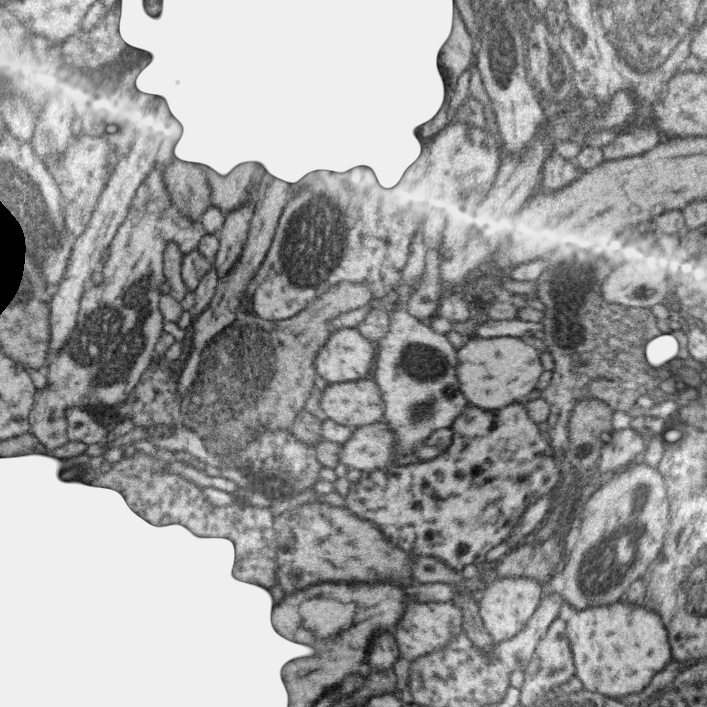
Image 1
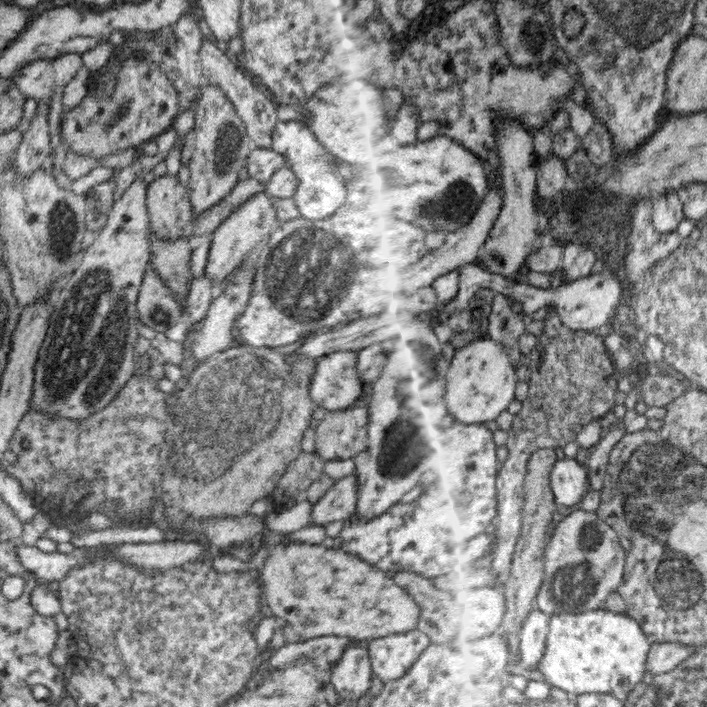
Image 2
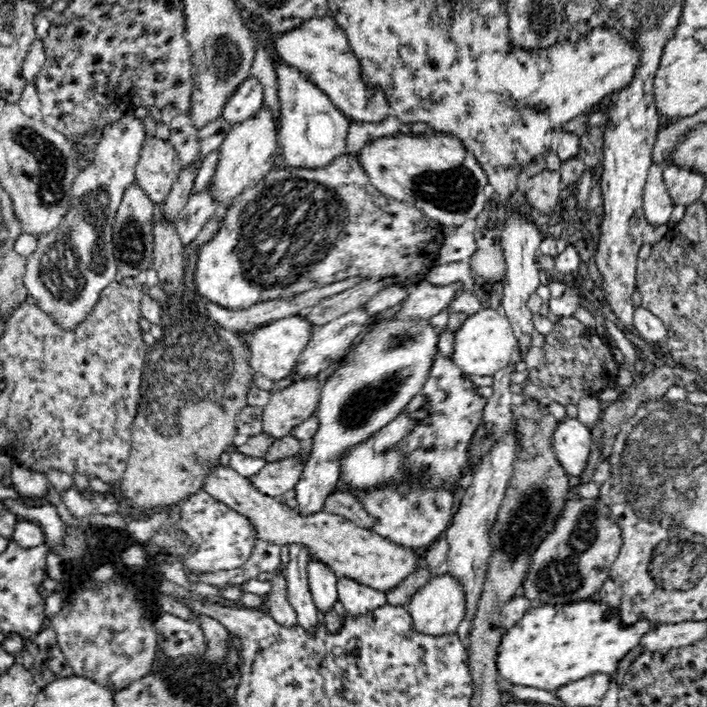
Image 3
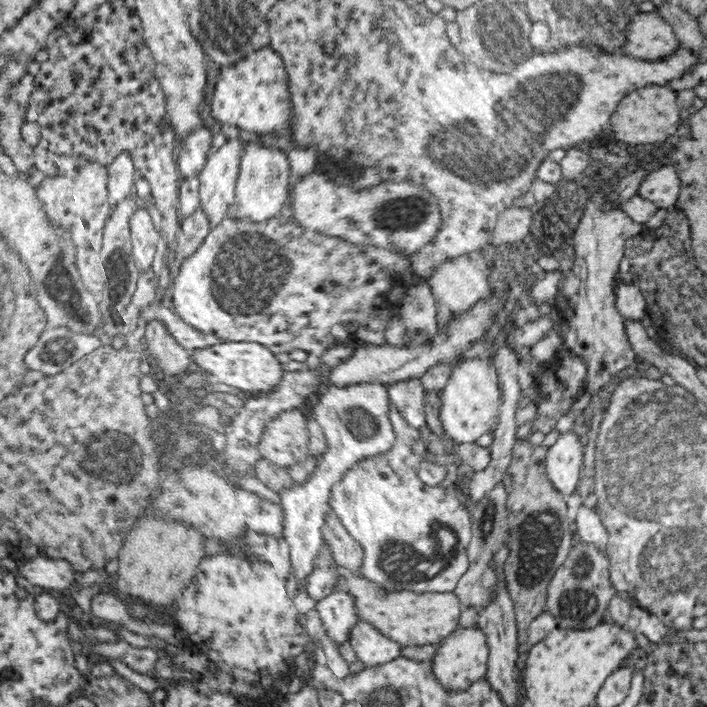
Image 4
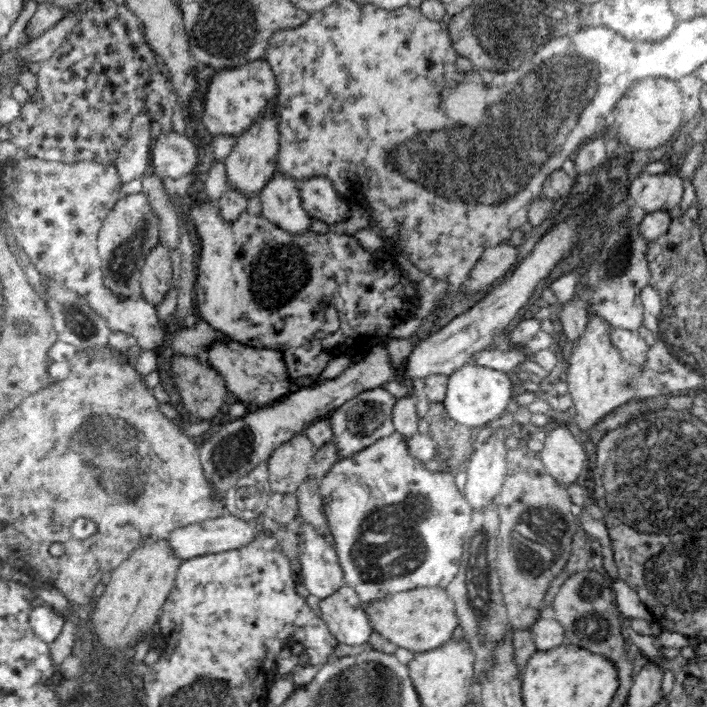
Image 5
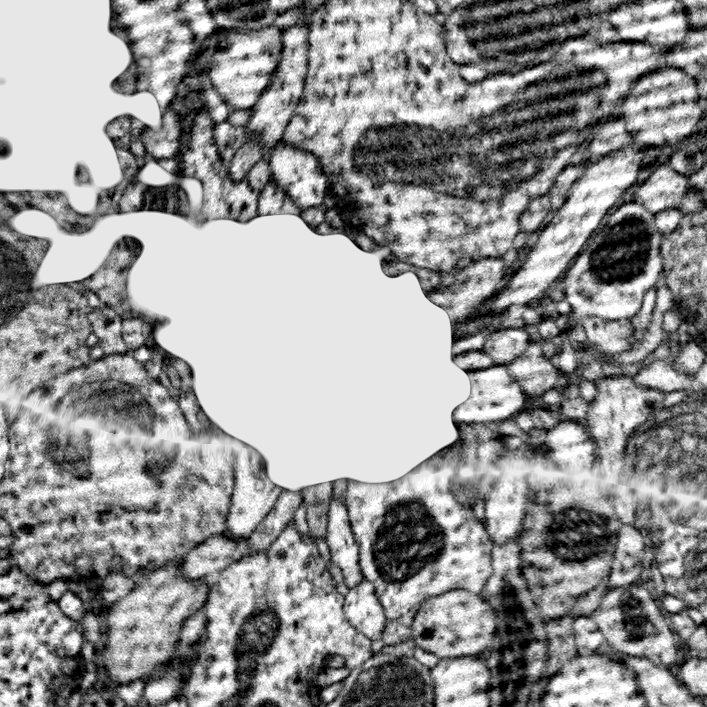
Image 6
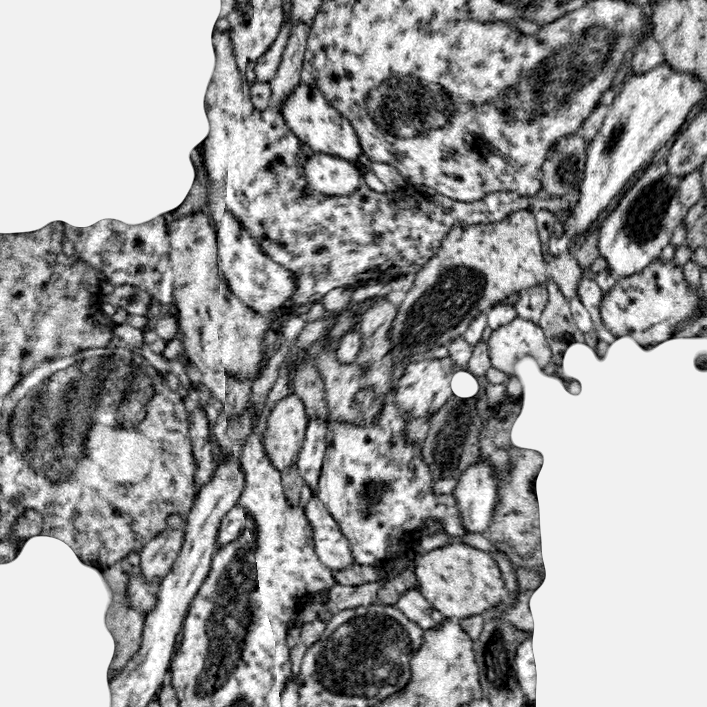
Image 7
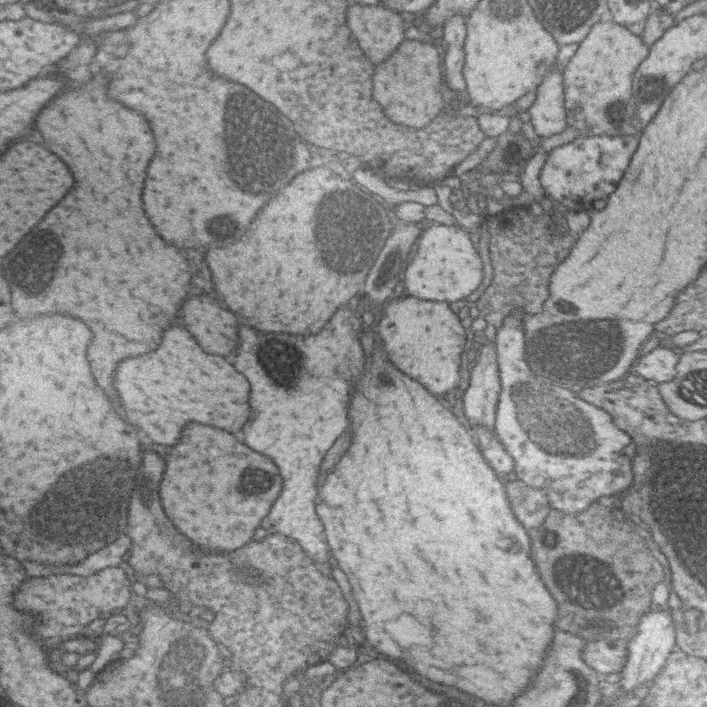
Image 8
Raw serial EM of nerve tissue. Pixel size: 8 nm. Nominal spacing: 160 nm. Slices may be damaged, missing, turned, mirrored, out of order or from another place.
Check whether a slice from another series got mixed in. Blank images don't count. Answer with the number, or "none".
8

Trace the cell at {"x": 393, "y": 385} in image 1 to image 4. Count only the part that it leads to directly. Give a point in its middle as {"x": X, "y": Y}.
{"x": 327, "y": 571}

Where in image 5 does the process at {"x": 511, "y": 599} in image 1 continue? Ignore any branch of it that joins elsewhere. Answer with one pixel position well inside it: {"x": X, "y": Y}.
{"x": 442, "y": 676}

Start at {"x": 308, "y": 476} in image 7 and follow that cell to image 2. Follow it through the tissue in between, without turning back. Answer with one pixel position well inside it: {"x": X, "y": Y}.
{"x": 351, "y": 675}

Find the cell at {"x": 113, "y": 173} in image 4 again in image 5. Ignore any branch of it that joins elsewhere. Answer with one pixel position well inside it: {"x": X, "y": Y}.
{"x": 132, "y": 160}

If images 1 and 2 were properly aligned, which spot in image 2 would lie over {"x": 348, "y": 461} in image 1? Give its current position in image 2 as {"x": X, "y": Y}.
{"x": 339, "y": 497}

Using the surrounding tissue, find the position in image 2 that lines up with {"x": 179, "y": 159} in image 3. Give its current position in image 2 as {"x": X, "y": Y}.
{"x": 194, "y": 218}

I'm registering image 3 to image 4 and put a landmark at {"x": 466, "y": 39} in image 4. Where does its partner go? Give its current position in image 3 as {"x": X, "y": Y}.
{"x": 510, "y": 11}

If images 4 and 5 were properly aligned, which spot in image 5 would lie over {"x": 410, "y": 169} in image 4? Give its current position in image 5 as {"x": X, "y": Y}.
{"x": 409, "y": 186}

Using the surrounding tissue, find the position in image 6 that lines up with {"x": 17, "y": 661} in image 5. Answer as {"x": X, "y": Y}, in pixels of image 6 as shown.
{"x": 50, "y": 644}

